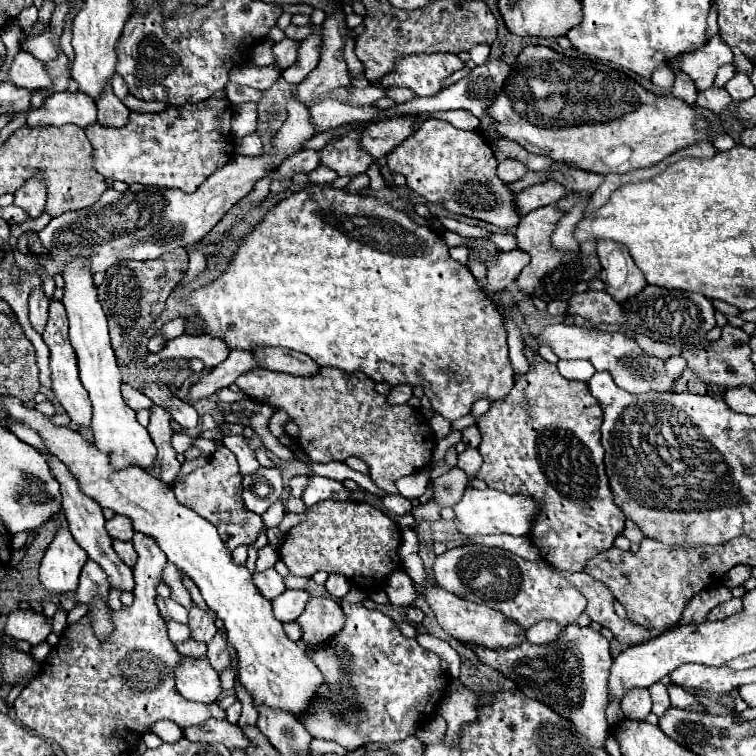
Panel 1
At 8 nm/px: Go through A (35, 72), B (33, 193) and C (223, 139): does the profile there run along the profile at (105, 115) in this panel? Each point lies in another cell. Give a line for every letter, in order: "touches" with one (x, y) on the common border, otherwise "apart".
A: apart
B: apart
C: touches (115, 127)

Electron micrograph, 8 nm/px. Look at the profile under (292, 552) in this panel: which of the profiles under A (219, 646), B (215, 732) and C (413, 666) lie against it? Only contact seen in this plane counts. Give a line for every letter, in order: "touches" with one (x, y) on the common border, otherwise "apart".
A: apart
B: apart
C: touches (360, 589)

